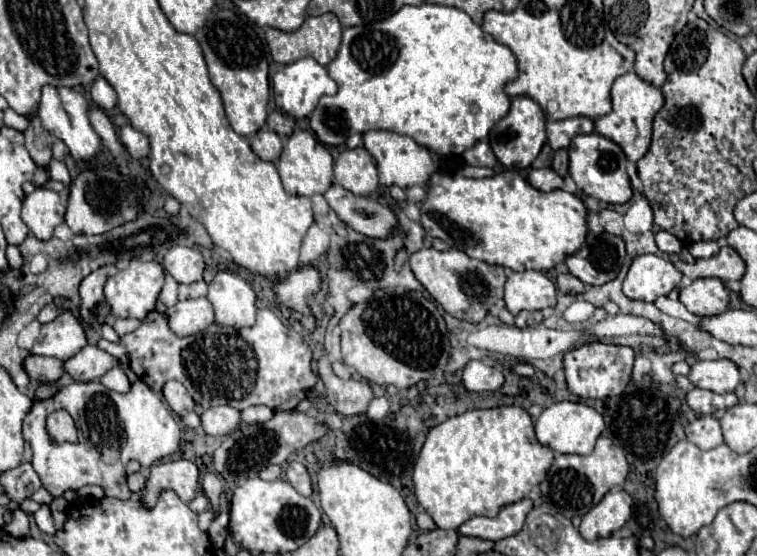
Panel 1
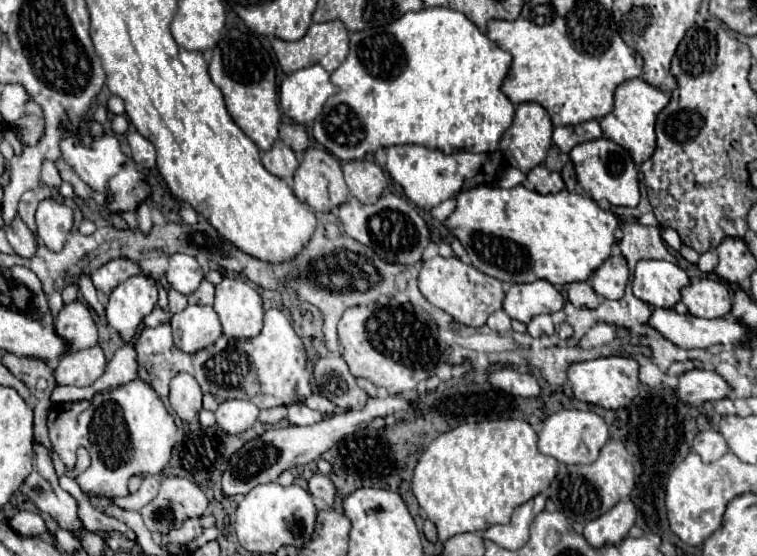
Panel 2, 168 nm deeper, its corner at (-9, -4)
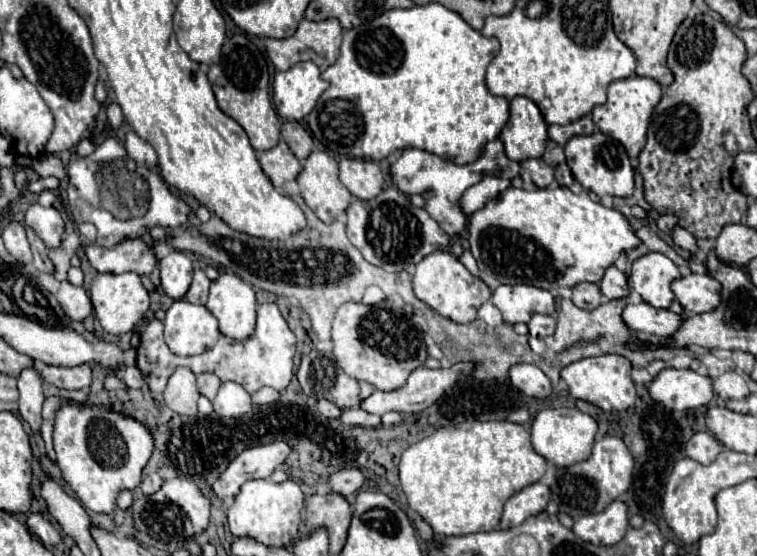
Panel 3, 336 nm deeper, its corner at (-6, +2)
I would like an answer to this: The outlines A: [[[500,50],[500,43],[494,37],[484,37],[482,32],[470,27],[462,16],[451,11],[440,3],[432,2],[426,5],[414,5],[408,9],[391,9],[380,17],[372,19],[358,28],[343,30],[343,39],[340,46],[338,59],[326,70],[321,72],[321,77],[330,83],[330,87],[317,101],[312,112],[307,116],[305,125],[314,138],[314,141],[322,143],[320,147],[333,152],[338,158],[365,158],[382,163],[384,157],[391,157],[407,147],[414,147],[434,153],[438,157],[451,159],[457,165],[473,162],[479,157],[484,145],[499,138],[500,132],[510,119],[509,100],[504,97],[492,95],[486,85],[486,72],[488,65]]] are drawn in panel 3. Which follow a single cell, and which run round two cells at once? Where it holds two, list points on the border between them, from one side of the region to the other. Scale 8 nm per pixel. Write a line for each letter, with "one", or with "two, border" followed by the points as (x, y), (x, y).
A: one

